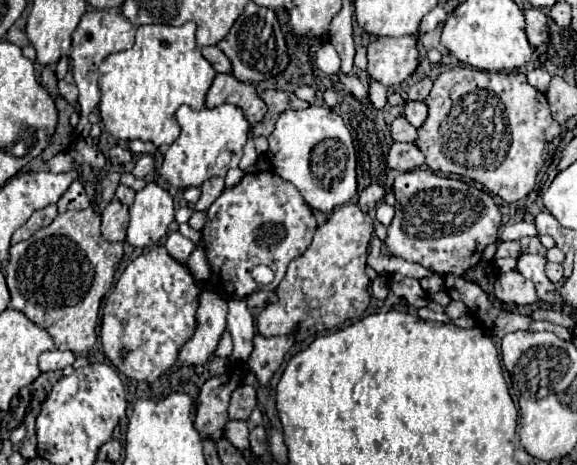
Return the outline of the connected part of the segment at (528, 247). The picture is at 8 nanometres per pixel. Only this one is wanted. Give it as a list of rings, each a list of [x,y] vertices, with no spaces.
[[[535,236],[535,238],[521,238],[519,240],[521,242],[521,252],[523,254],[541,254],[541,256],[545,256],[547,254],[547,250],[543,248],[543,244],[539,242],[539,238]]]

